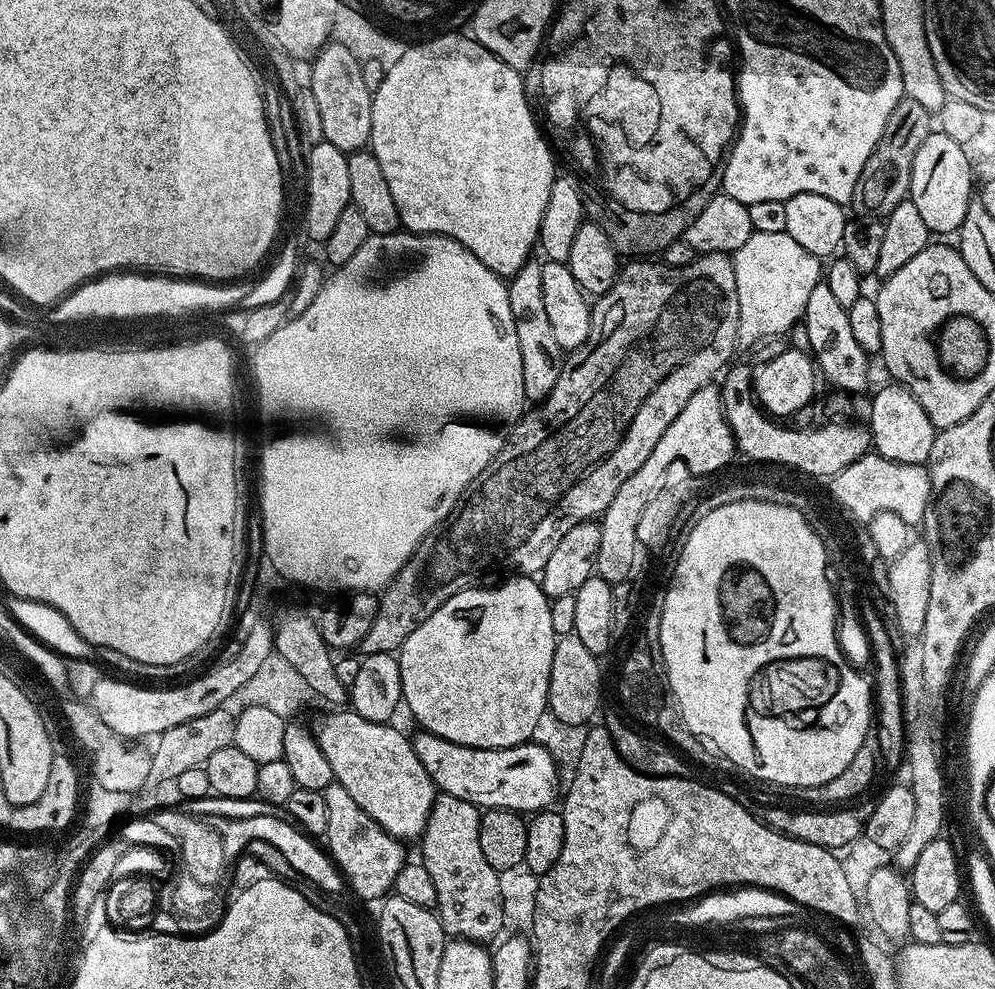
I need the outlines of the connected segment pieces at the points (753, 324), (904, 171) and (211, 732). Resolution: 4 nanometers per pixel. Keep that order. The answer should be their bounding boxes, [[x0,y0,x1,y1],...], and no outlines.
[[732,232,821,344],[850,98,934,222],[142,708,236,793]]

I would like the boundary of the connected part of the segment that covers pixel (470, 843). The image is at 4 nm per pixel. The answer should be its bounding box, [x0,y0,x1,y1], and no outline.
[419,794,506,942]

